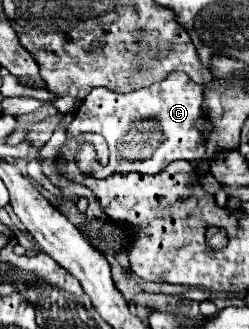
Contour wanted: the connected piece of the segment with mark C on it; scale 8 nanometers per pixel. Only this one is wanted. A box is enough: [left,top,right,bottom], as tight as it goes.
[68,72,212,178]

